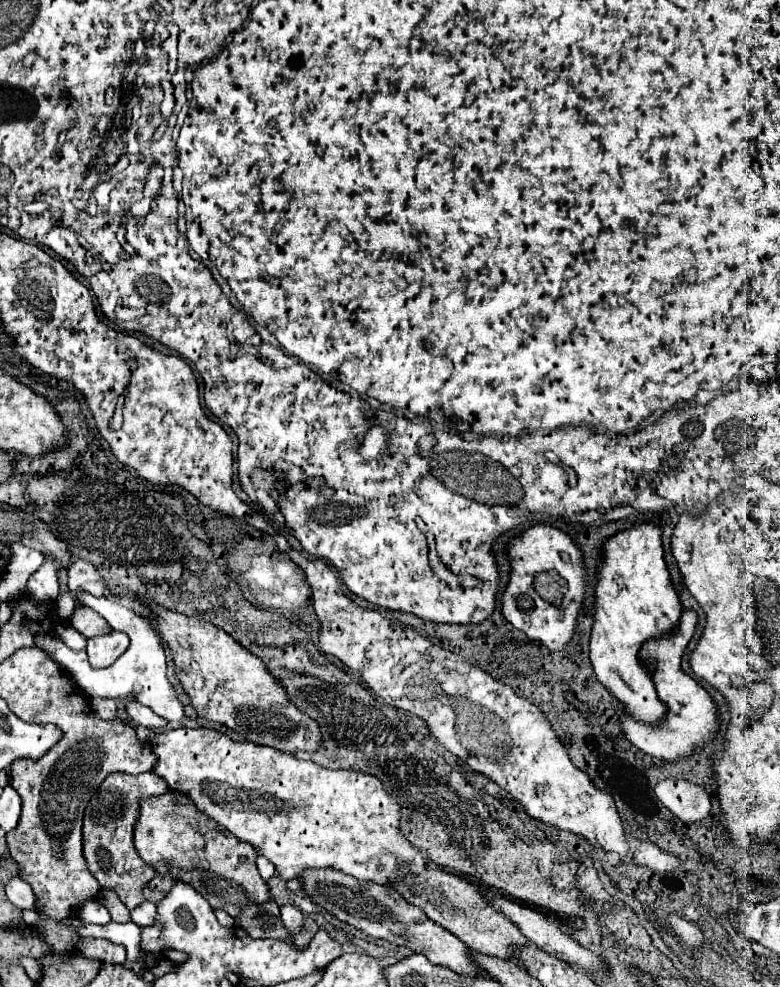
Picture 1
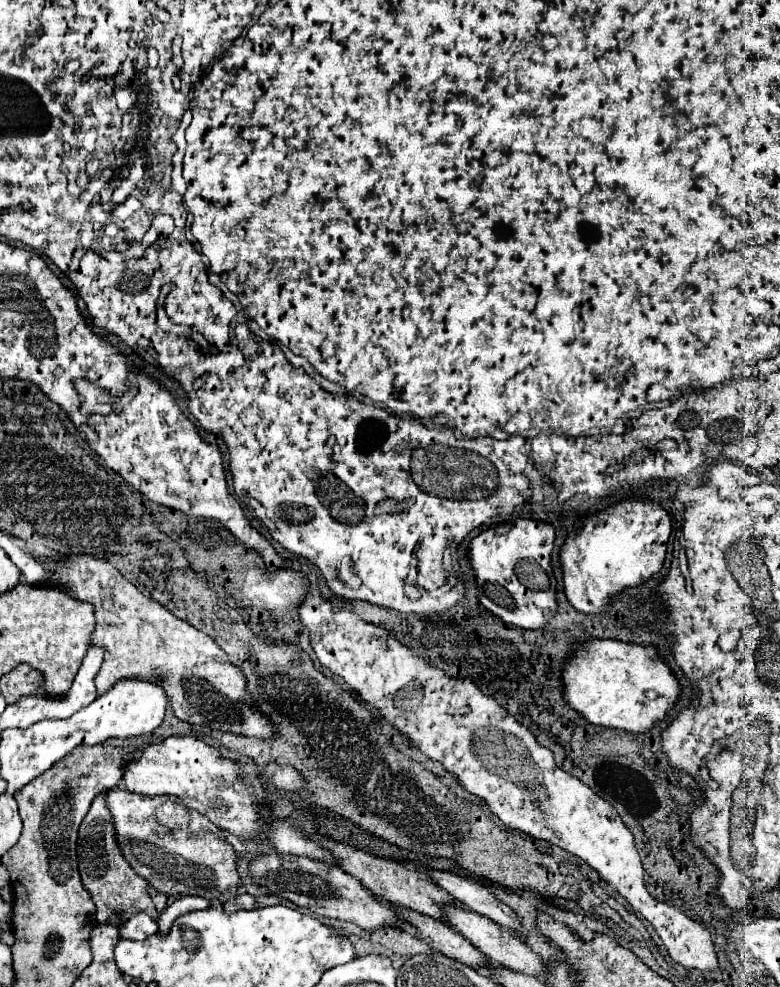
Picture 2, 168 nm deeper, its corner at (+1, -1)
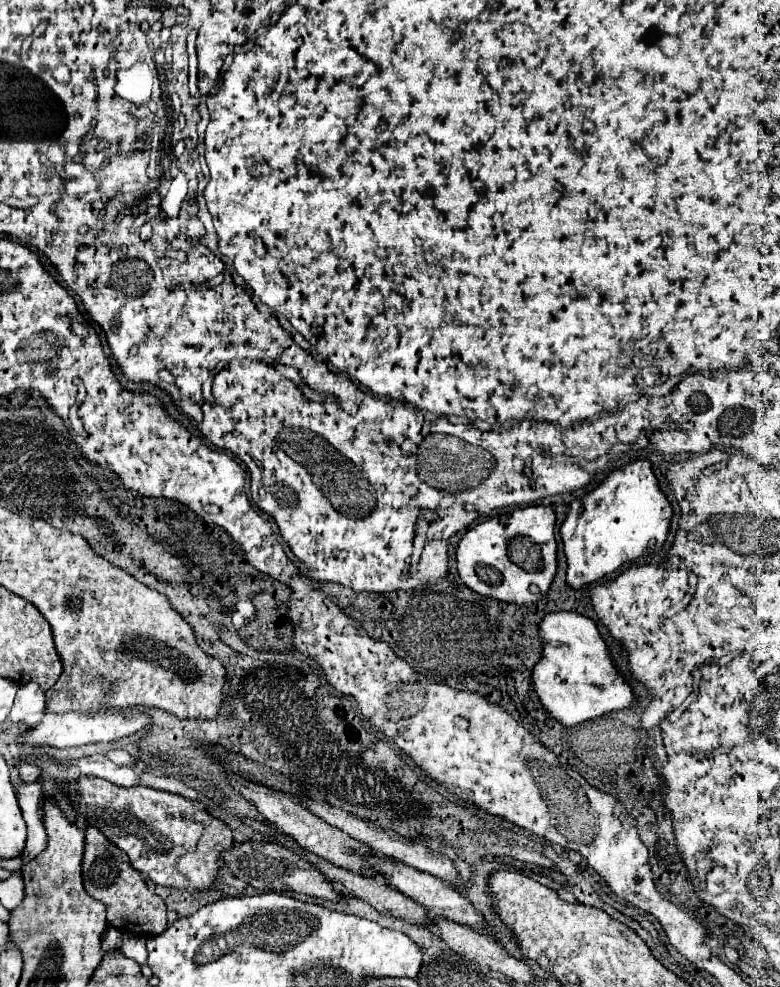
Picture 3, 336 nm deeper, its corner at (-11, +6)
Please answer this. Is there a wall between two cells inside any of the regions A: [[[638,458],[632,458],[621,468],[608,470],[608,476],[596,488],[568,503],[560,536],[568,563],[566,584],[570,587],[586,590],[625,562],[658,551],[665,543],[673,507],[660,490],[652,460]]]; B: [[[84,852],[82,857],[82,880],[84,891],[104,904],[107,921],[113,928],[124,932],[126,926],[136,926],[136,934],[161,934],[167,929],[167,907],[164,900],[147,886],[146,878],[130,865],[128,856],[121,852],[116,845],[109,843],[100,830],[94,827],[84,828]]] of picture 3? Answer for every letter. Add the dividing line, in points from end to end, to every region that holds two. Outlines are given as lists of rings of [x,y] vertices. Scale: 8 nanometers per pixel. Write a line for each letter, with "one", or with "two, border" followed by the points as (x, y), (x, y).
A: one
B: one

